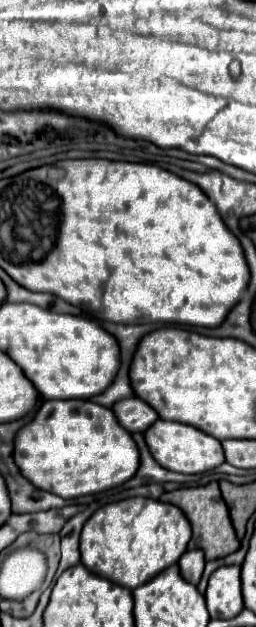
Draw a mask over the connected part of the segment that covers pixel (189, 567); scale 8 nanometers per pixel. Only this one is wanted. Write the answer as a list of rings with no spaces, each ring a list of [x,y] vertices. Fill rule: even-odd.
[[[186,550],[184,556],[180,556],[178,566],[180,566],[180,574],[184,580],[188,580],[190,584],[198,584],[200,576],[204,572],[204,552],[202,550]]]

